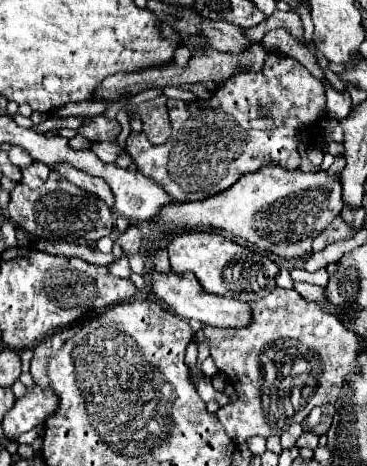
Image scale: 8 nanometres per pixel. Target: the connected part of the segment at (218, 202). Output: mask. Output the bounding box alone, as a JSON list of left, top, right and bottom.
[151,164,341,258]

